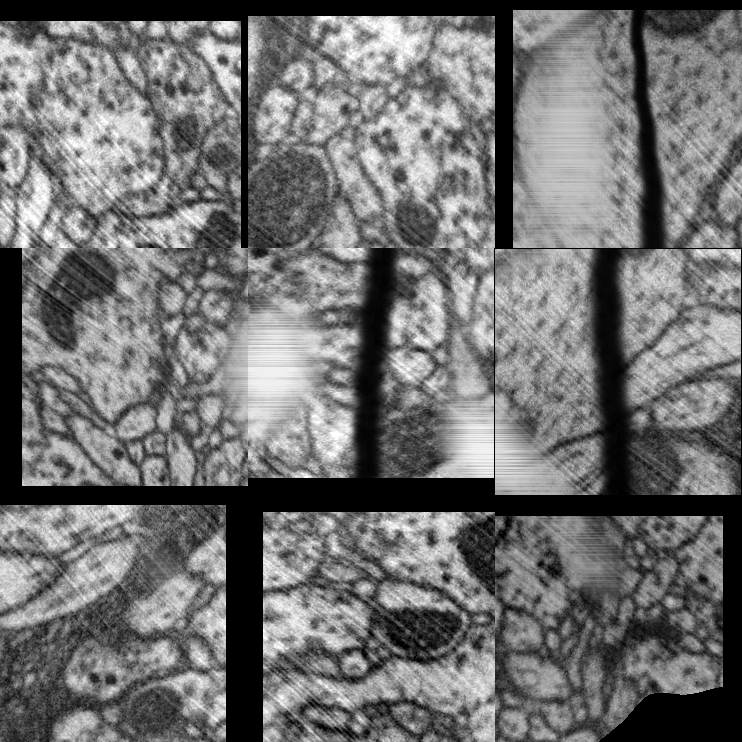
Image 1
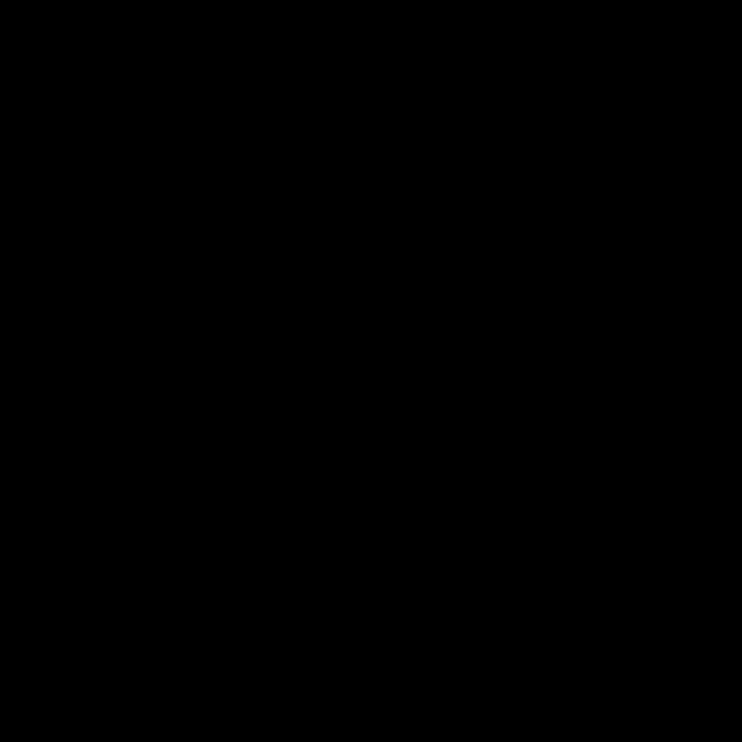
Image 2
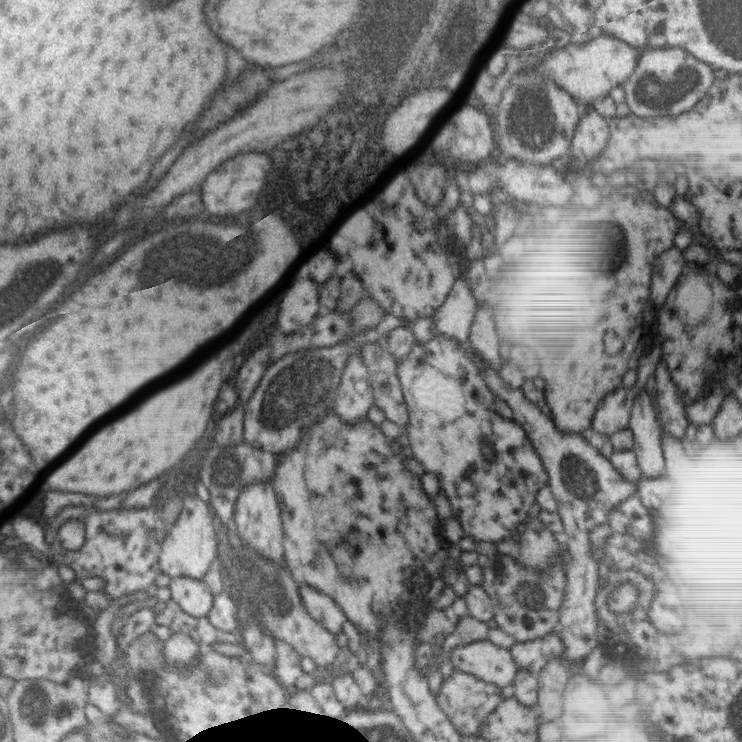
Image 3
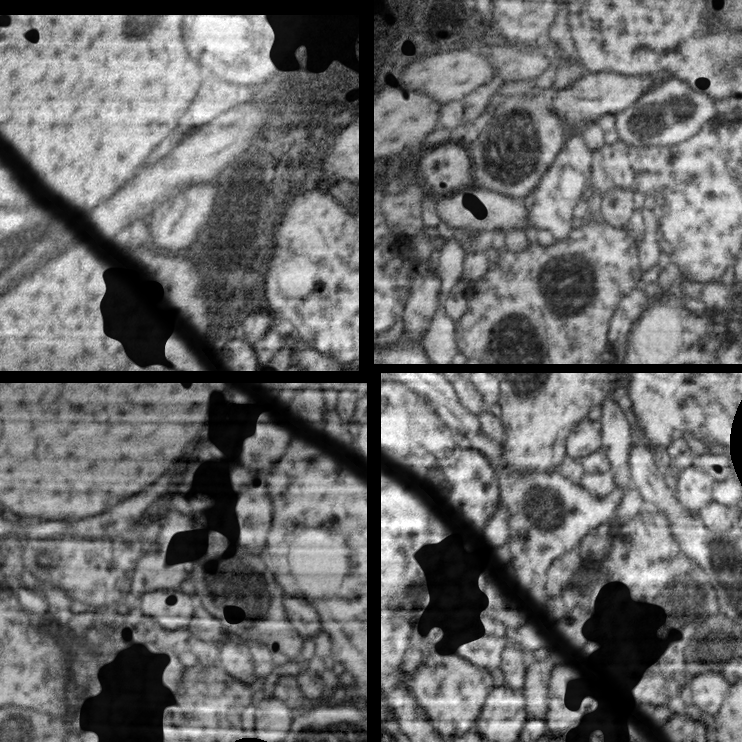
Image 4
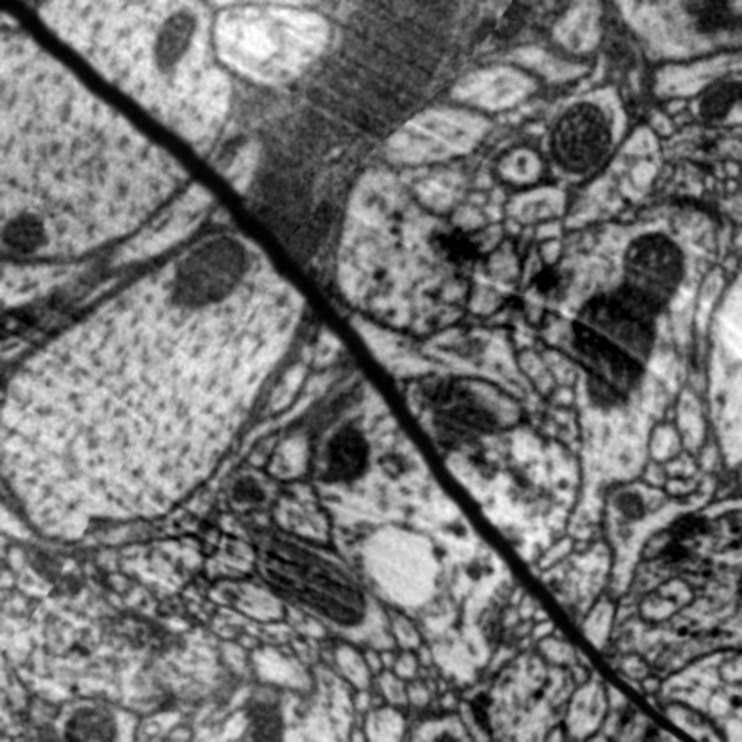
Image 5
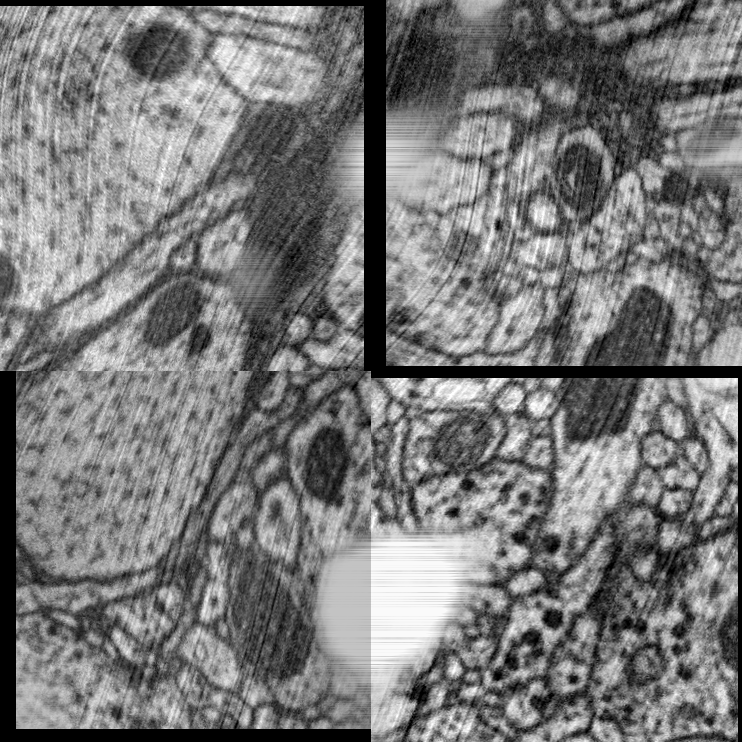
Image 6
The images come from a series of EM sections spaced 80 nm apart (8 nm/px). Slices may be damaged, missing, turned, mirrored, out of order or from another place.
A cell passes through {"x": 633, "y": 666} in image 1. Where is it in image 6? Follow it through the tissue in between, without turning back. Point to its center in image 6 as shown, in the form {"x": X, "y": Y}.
{"x": 543, "y": 741}

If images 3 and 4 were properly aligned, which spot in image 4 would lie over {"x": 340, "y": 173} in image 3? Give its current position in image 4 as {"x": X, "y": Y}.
{"x": 299, "y": 190}

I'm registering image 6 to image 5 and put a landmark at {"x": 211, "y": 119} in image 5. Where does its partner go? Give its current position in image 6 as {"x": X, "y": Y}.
{"x": 224, "y": 132}

